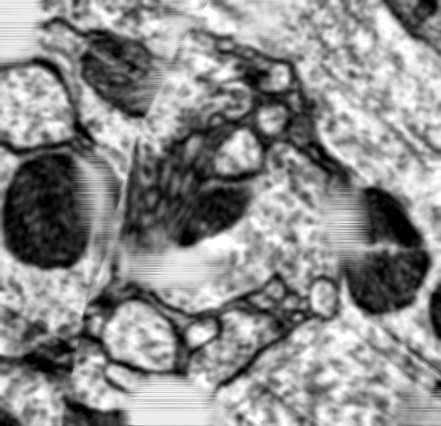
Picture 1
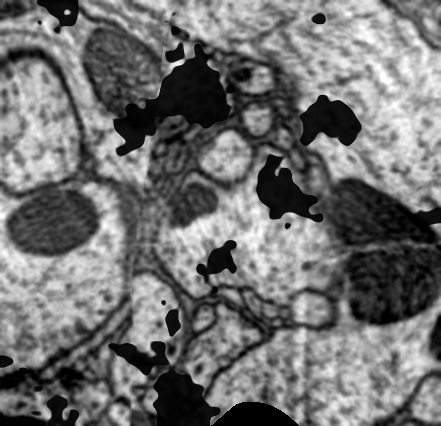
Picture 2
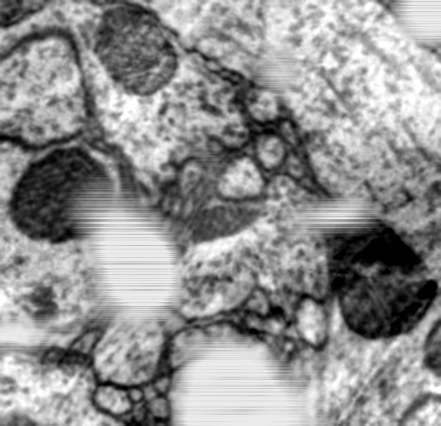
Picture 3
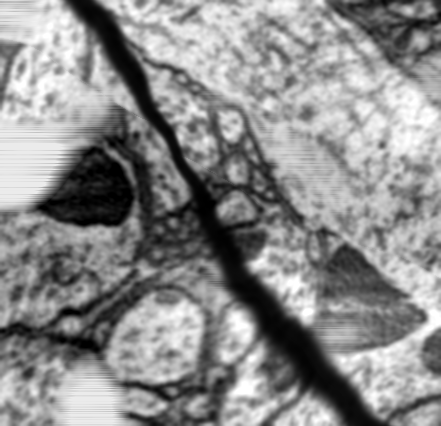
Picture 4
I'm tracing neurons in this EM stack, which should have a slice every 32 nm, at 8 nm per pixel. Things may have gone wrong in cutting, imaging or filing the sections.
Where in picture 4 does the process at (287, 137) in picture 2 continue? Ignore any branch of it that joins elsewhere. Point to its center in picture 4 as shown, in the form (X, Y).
(260, 183)

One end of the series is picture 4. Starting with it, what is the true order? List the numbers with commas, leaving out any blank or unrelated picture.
4, 3, 1, 2

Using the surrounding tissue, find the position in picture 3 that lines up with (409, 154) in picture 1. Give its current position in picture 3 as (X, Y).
(390, 178)

